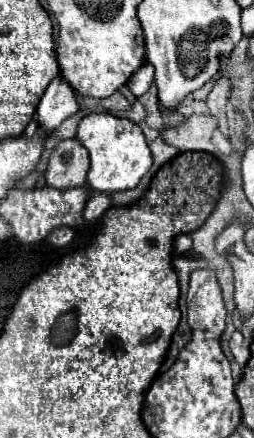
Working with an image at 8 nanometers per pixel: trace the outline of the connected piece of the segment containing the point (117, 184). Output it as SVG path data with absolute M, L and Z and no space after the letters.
M88 114L80 120L76 140L90 154L88 186L98 192L122 192L134 188L152 166L152 154L138 124L114 114Z

